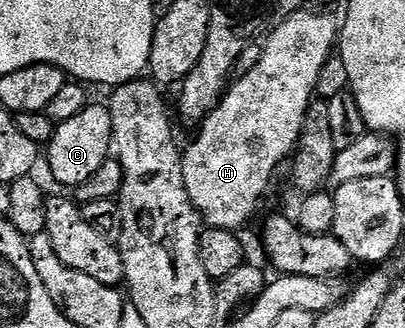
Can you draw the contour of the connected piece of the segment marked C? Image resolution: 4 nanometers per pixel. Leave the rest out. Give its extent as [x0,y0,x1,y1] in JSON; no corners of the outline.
[44,104,112,188]

